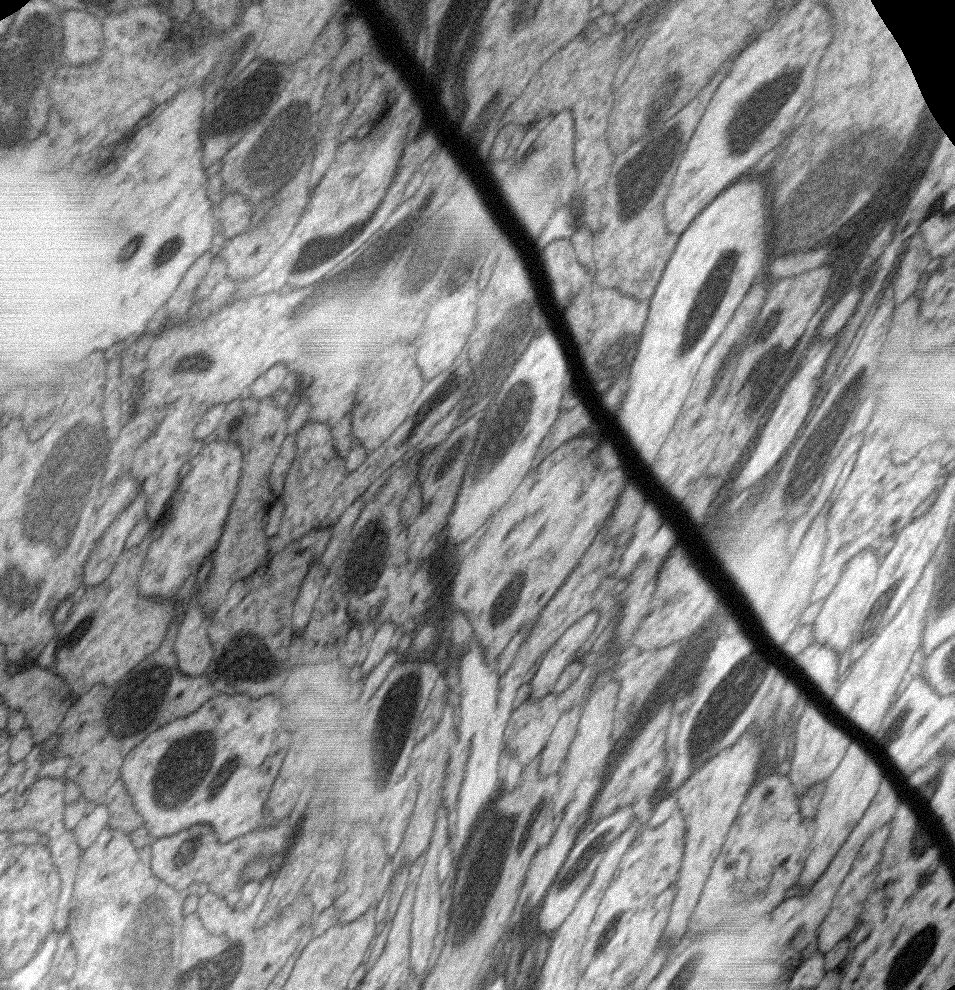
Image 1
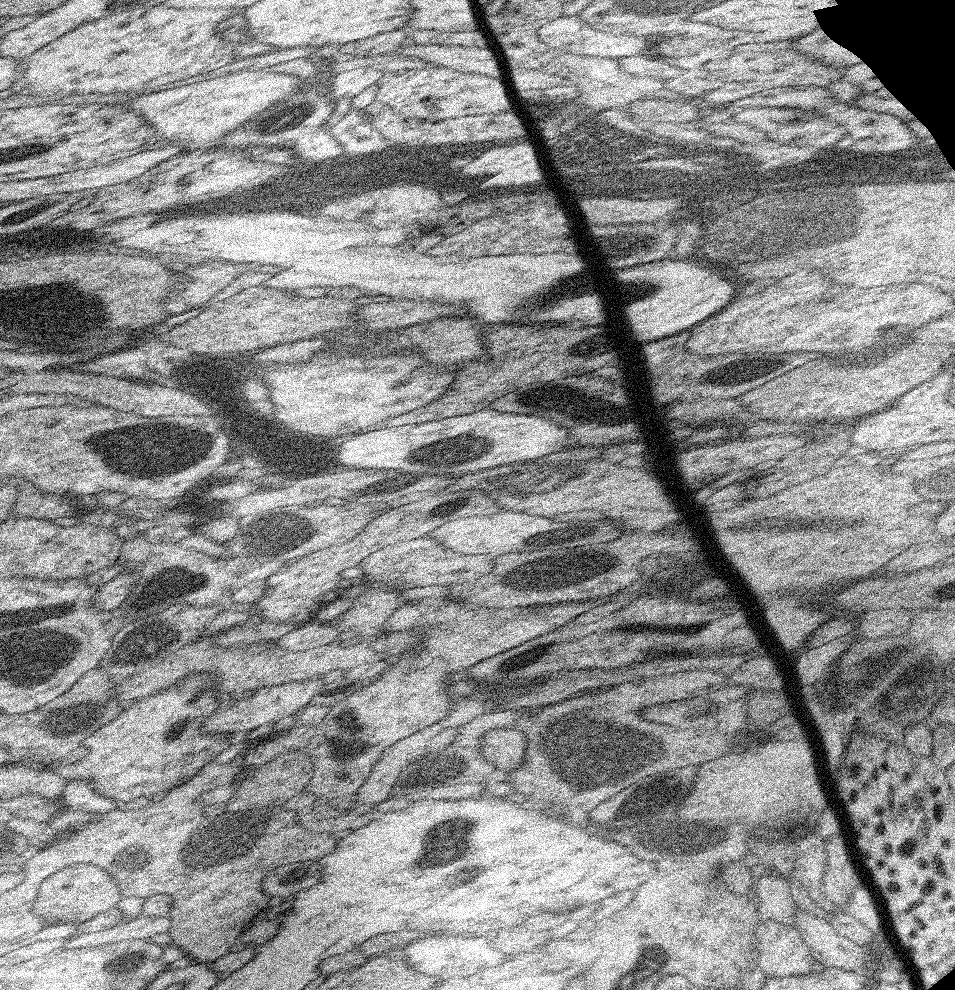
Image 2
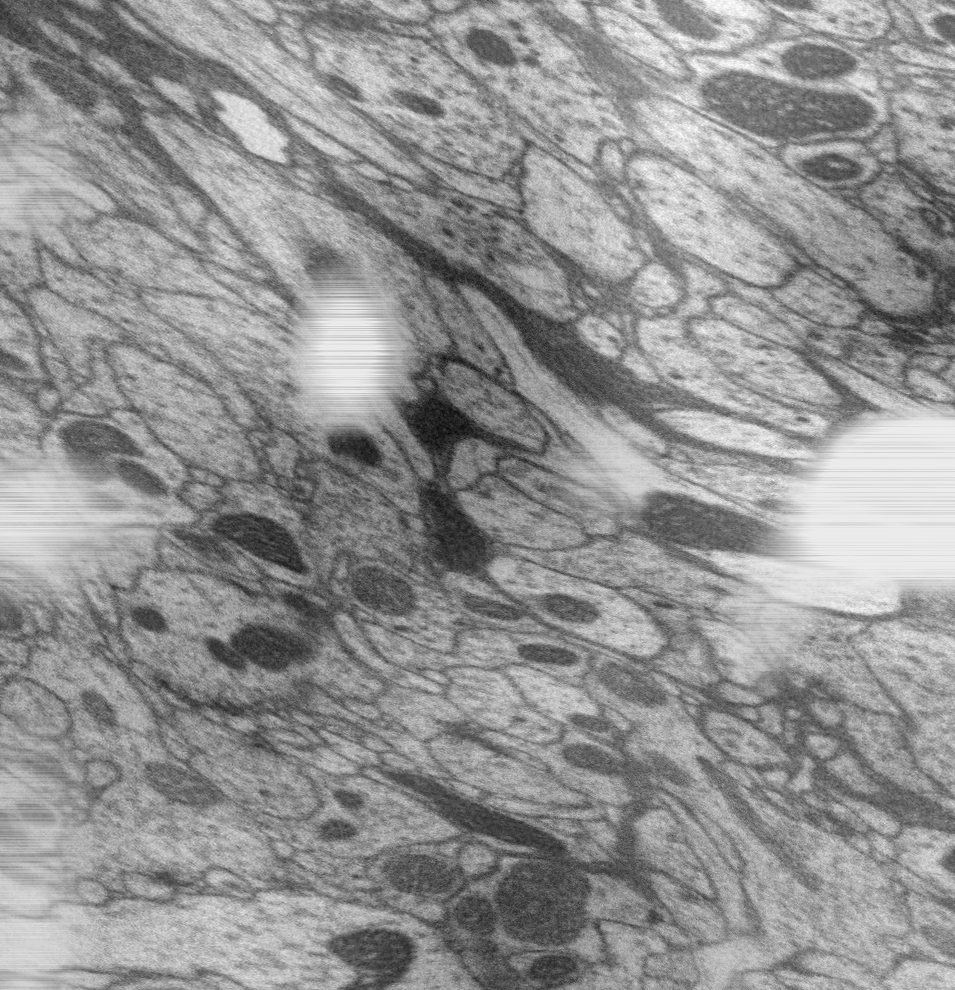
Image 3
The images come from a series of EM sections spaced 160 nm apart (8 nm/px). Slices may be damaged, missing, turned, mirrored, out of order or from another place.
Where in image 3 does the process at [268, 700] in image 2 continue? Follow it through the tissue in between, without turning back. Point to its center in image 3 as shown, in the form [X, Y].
[354, 749]

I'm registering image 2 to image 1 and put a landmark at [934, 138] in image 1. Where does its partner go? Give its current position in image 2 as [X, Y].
[877, 151]

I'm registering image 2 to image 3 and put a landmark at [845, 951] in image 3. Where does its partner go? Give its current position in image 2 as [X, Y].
[866, 549]

